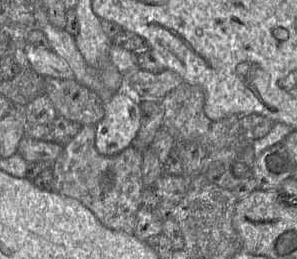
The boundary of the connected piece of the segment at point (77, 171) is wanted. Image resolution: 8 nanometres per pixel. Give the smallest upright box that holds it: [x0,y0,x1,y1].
[50,125,144,234]

